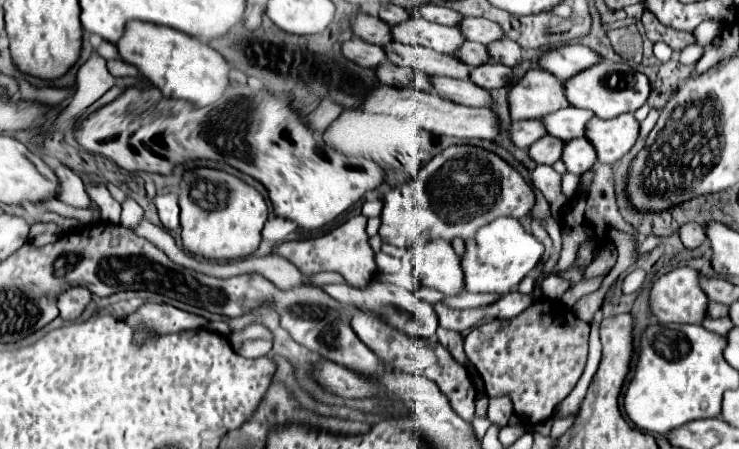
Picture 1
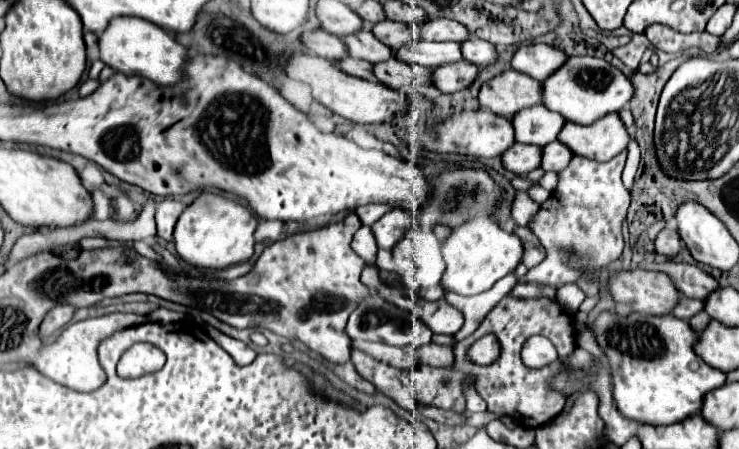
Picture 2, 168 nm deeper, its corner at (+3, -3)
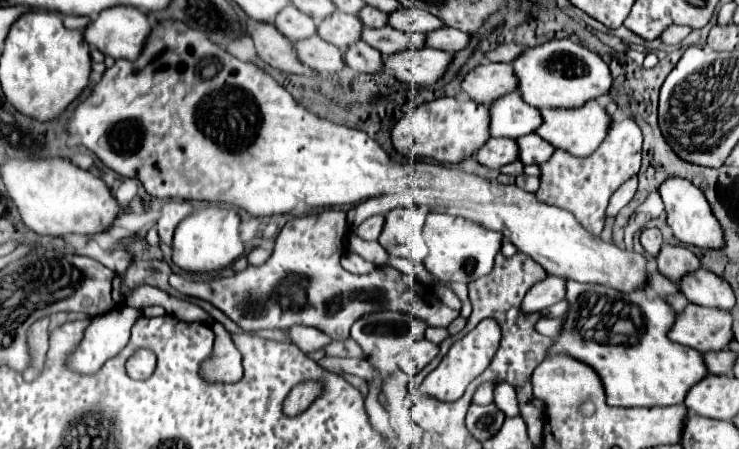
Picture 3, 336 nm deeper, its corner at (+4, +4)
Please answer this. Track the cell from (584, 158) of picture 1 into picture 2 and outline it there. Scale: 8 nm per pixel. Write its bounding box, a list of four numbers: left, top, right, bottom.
[541,140,575,172]

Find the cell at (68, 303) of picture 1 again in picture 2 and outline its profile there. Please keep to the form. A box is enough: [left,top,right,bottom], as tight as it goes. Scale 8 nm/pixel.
[39,304,75,338]

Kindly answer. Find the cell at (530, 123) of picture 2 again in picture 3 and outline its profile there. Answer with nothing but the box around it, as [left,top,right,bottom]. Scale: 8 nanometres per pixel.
[488,93,542,139]

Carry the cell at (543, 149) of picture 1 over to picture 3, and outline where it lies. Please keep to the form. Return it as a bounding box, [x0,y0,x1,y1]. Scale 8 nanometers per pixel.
[474,139,518,169]

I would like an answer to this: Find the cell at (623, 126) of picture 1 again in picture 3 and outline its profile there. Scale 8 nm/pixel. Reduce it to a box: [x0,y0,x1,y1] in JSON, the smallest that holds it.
[534,101,610,157]

